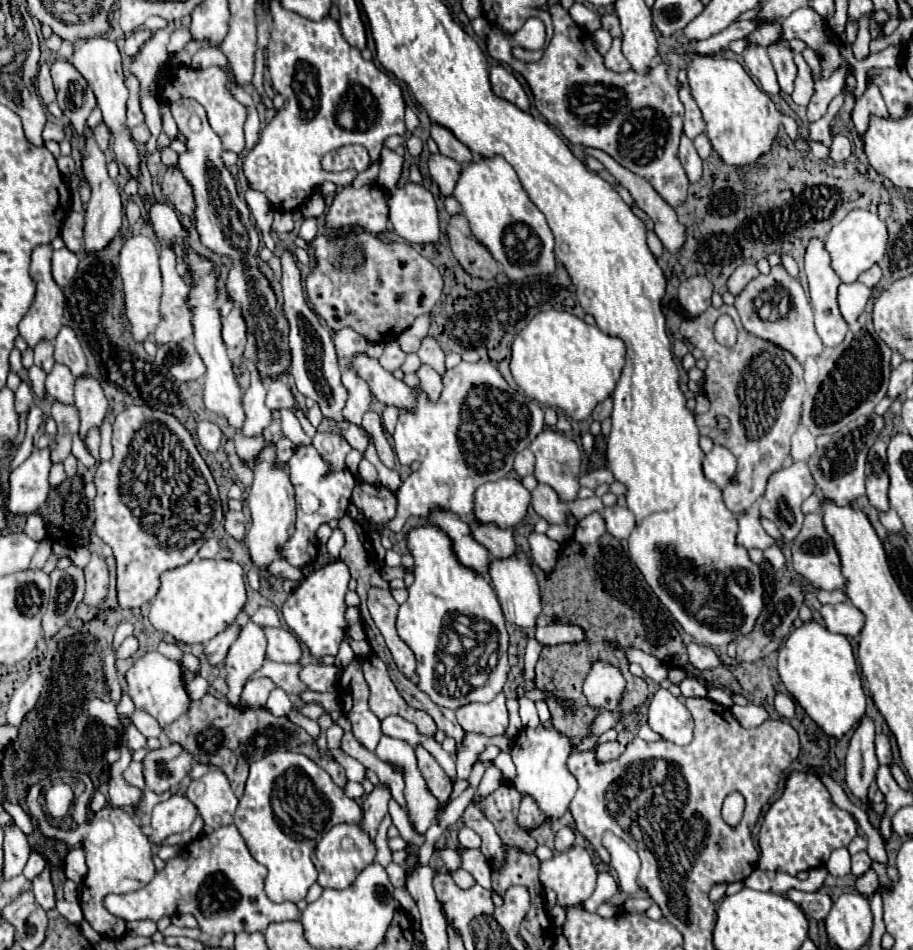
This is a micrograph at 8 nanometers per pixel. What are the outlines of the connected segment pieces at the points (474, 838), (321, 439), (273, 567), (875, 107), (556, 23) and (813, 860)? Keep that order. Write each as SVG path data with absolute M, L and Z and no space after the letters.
M463 827L463 829L459 831L459 843L461 843L463 847L481 847L481 837L479 837L473 829Z
M317 433L313 437L313 447L325 455L325 461L329 461L337 469L345 469L345 457L351 451L351 445L341 433Z
M277 559L271 563L269 570L272 574L279 574L277 576L284 579L291 579L299 581L302 578L302 571L300 569L292 567L286 560Z
M867 77L867 87L863 91L863 95L855 101L855 109L853 109L853 123L855 123L855 129L859 131L859 135L865 133L865 127L867 127L867 121L869 121L869 115L889 115L887 113L887 105L881 97L881 91L875 83L873 77Z
M551 5L549 13L553 17L553 27L555 27L555 35L551 39L551 43L547 45L543 57L535 63L523 63L519 59L513 57L511 53L511 45L505 41L505 35L497 29L493 29L487 35L487 51L493 59L497 59L499 63L507 63L513 67L513 71L521 73L525 77L525 81L531 87L531 93L535 97L535 105L539 109L539 113L553 125L555 129L567 137L571 143L579 143L585 147L595 147L601 149L605 153L609 153L617 163L621 163L623 167L627 167L629 171L645 177L653 189L671 205L671 207L679 207L685 203L687 199L687 187L689 187L689 179L681 167L681 161L677 157L679 151L679 139L683 135L683 103L679 101L677 95L677 87L669 83L667 77L667 69L669 63L661 61L659 65L655 65L647 75L637 75L635 71L627 71L627 73L613 73L607 71L603 65L603 57L599 55L599 51L593 45L591 35L579 27L571 15L561 9L561 5Z
M791 771L783 795L769 807L763 817L759 831L761 857L757 867L771 871L785 871L795 875L797 871L809 871L813 867L823 867L837 847L847 847L857 835L857 823L853 815L841 811L819 781L817 775L807 771Z

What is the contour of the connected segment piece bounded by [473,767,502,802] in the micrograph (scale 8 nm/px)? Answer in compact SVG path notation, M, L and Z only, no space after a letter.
M489 767L485 771L479 783L473 801L474 802L482 801L483 799L485 799L485 797L487 797L487 795L491 794L493 791L498 789L501 784L502 784L501 772L496 767Z

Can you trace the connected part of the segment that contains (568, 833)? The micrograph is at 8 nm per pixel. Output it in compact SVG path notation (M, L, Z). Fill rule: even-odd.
M563 827L555 835L555 851L567 851L575 843L575 833L571 827Z

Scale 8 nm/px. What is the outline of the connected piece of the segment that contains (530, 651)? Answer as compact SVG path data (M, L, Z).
M531 637L531 639L527 641L527 649L525 649L525 671L523 671L523 677L525 677L527 689L533 687L533 683L529 683L529 675L535 673L535 663L537 663L537 659L539 659L543 647L545 647L545 645L539 643L535 637Z

